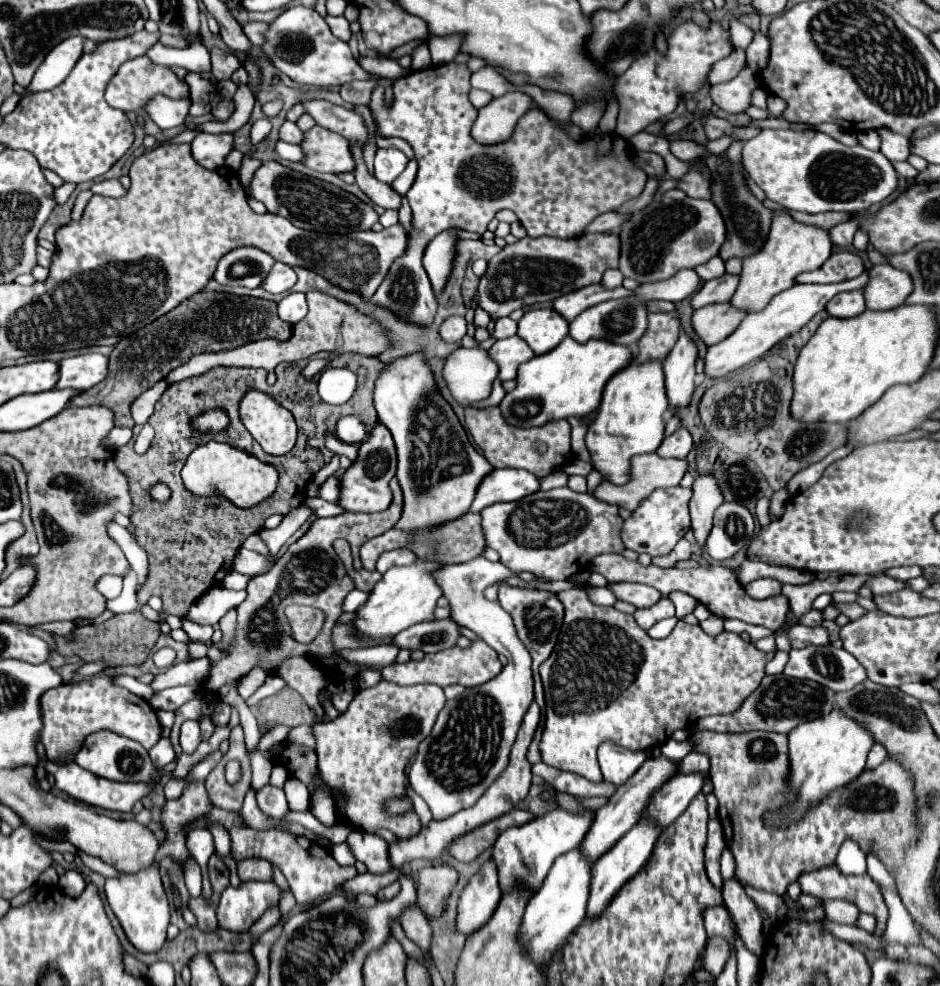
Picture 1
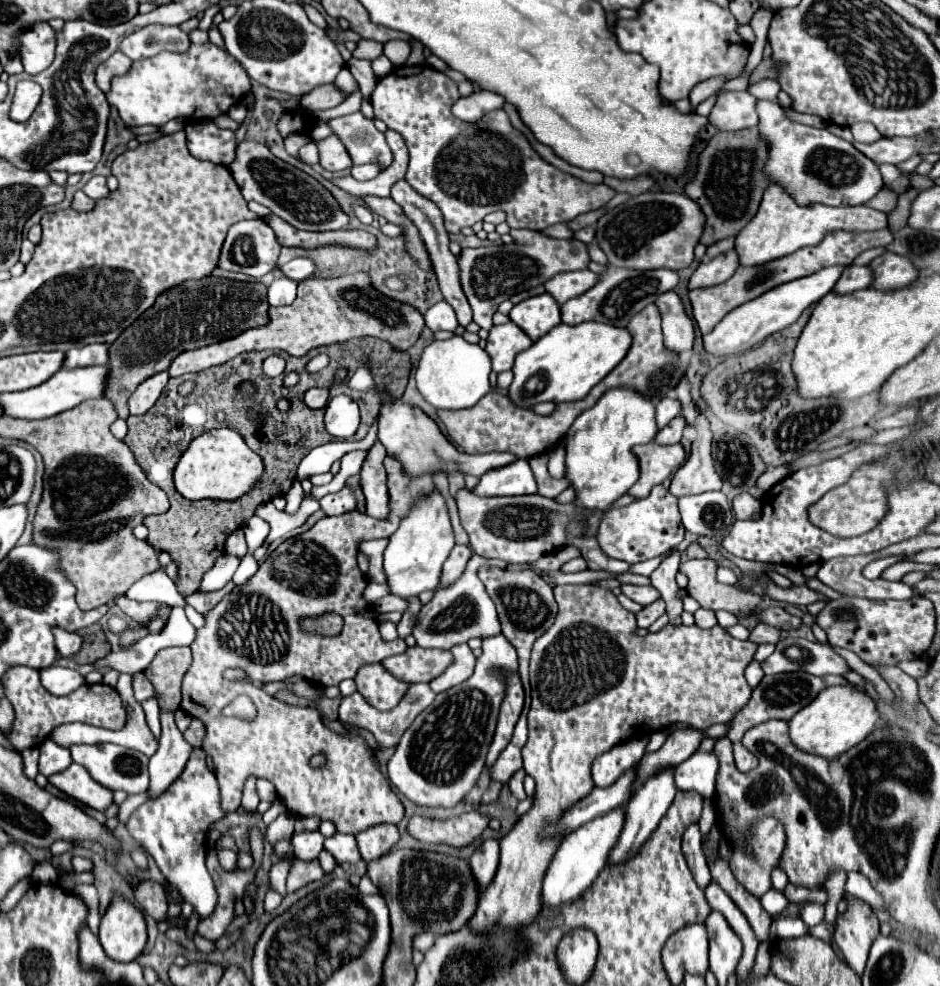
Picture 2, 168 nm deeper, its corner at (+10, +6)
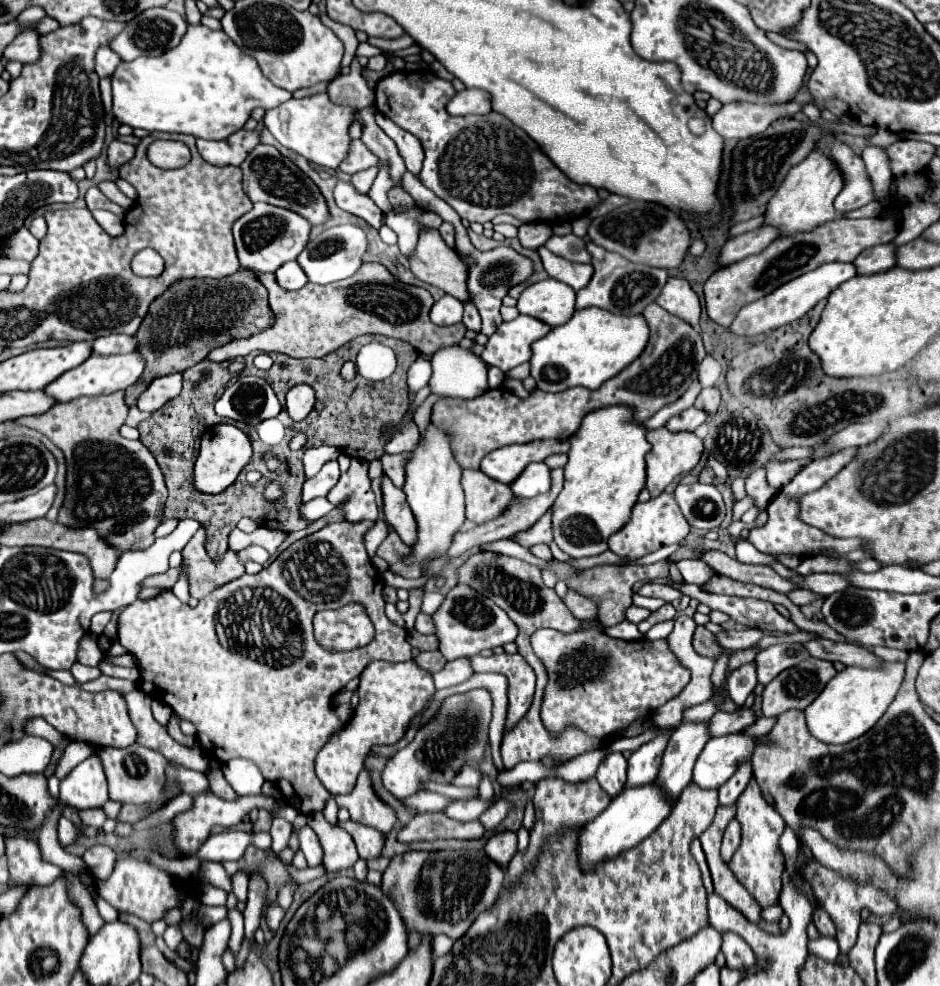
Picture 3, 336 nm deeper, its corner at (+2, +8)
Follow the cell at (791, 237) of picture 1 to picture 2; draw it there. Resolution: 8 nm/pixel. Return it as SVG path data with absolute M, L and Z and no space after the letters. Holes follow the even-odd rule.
M769 186L755 218L735 238L735 252L741 266L761 266L765 262L789 256L805 246L817 246L827 234L837 230L847 232L873 232L887 228L887 214L857 206L857 208L831 208L831 206L797 206L789 194Z

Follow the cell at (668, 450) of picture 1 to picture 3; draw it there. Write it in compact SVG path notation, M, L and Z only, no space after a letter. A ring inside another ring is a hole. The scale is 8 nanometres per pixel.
M691 406L691 408L683 410L681 414L669 418L665 426L667 426L671 432L679 432L679 430L689 430L689 432L693 432L697 426L705 424L707 418L709 418L709 412Z

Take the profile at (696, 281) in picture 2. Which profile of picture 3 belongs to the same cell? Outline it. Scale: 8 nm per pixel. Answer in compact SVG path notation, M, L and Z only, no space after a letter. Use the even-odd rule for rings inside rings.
M763 224L763 226L759 226L759 228L751 230L751 232L739 234L739 236L725 242L725 246L721 250L721 256L719 256L719 264L727 266L727 264L739 262L739 260L743 260L743 258L747 258L751 254L759 254L777 236L779 236L779 228L769 226L769 224Z

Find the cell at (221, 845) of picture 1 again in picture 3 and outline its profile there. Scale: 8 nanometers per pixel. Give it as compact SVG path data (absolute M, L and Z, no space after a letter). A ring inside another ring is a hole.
M237 872L231 880L233 880L233 894L237 896L237 900L239 902L247 902L247 882L249 882L247 874L245 872Z

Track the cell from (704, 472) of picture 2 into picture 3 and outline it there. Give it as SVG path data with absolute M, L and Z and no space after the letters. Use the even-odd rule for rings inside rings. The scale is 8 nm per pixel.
M703 388L695 400L695 406L707 410L709 414L715 414L719 408L719 402L721 402L721 396L717 388Z

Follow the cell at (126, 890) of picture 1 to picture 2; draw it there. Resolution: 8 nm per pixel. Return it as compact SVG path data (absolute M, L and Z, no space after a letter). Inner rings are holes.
M113 894L101 920L99 938L105 954L115 962L135 960L147 944L147 922L143 912L125 896Z

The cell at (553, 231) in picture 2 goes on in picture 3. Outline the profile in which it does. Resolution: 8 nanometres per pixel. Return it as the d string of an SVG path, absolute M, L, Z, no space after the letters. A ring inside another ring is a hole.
M531 222L519 228L519 242L523 248L529 248L529 250L543 246L549 236L551 236L551 228L549 224L543 224L543 222Z

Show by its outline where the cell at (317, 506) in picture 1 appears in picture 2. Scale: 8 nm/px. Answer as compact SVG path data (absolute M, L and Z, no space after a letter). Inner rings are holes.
M343 488L335 494L327 494L321 498L321 510L327 514L327 516L339 516L343 512L349 512L349 510L355 510L355 498L353 498L353 492L349 488Z

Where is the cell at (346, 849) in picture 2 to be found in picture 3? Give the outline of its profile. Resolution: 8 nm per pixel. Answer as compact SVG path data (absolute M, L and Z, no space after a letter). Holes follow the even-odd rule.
M313 812L307 816L307 824L315 830L319 844L323 848L323 868L325 872L337 872L351 868L357 862L357 852L355 852L355 842L347 832L341 828L335 828L329 824L321 812Z

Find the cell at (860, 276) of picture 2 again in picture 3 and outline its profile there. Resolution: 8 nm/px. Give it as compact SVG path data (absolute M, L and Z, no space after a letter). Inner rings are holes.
M893 242L879 244L875 248L867 248L867 252L863 252L859 258L855 258L857 272L859 274L877 274L877 272L885 272L885 270L893 268L897 264L895 252L897 252L897 246Z

